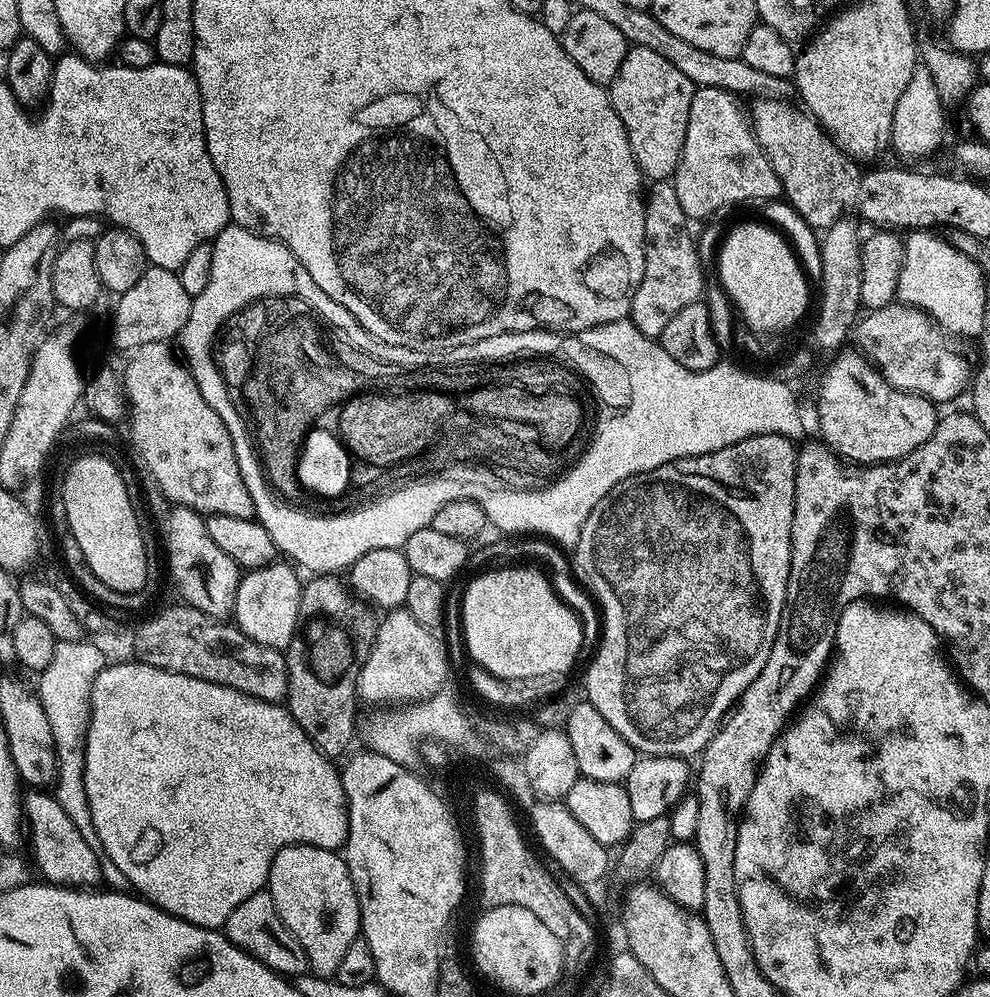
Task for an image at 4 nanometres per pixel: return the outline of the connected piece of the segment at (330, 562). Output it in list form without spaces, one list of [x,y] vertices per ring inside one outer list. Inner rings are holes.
[[[229,226],[216,235],[211,245],[214,262],[210,262],[210,282],[206,282],[206,290],[202,290],[202,294],[192,297],[188,321],[178,335],[178,352],[183,363],[187,364],[188,373],[192,375],[194,382],[198,382],[198,391],[201,392],[202,398],[206,398],[206,403],[214,409],[214,414],[218,414],[218,418],[226,422],[226,430],[230,430],[230,442],[234,442],[234,458],[238,458],[242,482],[246,482],[246,490],[250,490],[250,498],[254,498],[255,519],[259,520],[262,526],[266,526],[266,534],[274,538],[277,553],[284,555],[285,552],[289,556],[285,557],[293,565],[301,569],[304,567],[308,574],[340,574],[343,568],[344,571],[351,569],[352,564],[358,562],[358,558],[362,558],[362,554],[370,550],[403,549],[406,538],[429,527],[434,516],[444,506],[450,506],[457,500],[457,495],[448,493],[442,482],[416,485],[416,488],[396,489],[379,500],[373,500],[364,512],[356,512],[355,516],[338,518],[311,516],[309,512],[283,499],[272,500],[274,492],[264,475],[257,449],[254,447],[249,421],[245,413],[240,413],[232,401],[233,393],[216,364],[214,345],[217,343],[221,325],[231,315],[246,309],[244,307],[248,303],[247,308],[253,302],[263,301],[266,298],[263,296],[304,296],[305,302],[313,308],[311,311],[323,323],[344,328],[344,332],[348,332],[348,336],[352,336],[352,340],[360,344],[361,350],[367,349],[379,356],[406,364],[414,360],[417,353],[374,338],[374,334],[366,331],[358,322],[358,318],[354,318],[354,314],[346,310],[346,306],[338,306],[338,302],[327,296],[322,286],[318,286],[318,282],[314,282],[314,278],[306,274],[306,266],[302,266],[302,262],[294,258],[294,254],[285,244],[279,244],[277,240],[261,236],[259,232],[252,232],[249,228]]]

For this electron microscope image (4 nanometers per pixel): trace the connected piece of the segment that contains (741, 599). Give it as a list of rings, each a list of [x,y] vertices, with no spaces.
[[[762,434],[751,436],[734,446],[717,446],[712,452],[701,456],[683,456],[669,464],[658,466],[649,472],[626,478],[618,482],[594,506],[590,518],[582,526],[582,534],[570,556],[571,571],[575,579],[596,595],[600,608],[604,611],[604,637],[600,649],[588,668],[584,688],[588,691],[587,703],[592,704],[626,738],[626,742],[637,753],[646,756],[695,757],[703,753],[704,747],[712,741],[716,729],[729,715],[730,709],[739,701],[750,682],[758,678],[774,638],[780,629],[780,619],[784,613],[784,603],[788,593],[788,579],[792,565],[792,523],[794,522],[794,500],[796,494],[796,454],[798,448],[787,436]]]

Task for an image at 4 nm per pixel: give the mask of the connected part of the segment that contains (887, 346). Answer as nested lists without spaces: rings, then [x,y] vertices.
[[[893,302],[865,311],[857,319],[854,329],[854,344],[861,353],[874,365],[877,372],[883,376],[890,386],[903,392],[913,392],[915,396],[925,396],[927,400],[943,406],[947,400],[952,400],[970,382],[970,368],[956,352],[948,349],[945,333],[933,322],[932,318],[925,315],[919,308],[911,308],[909,304]]]

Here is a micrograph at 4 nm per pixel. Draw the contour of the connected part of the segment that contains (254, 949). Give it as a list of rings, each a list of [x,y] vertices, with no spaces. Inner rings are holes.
[[[267,890],[250,894],[242,906],[234,906],[234,914],[225,922],[222,929],[231,944],[237,944],[244,952],[249,952],[258,962],[267,968],[273,968],[285,978],[303,976],[309,971],[306,950],[302,950],[302,942],[290,934],[286,922],[278,918],[278,910],[274,906],[274,898]]]

